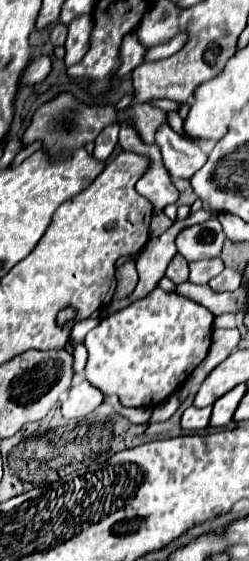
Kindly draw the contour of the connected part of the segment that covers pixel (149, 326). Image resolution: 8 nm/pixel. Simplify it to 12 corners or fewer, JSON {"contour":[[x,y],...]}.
{"contour":[[156,287],[86,335],[86,379],[156,407],[206,357],[214,315]]}

